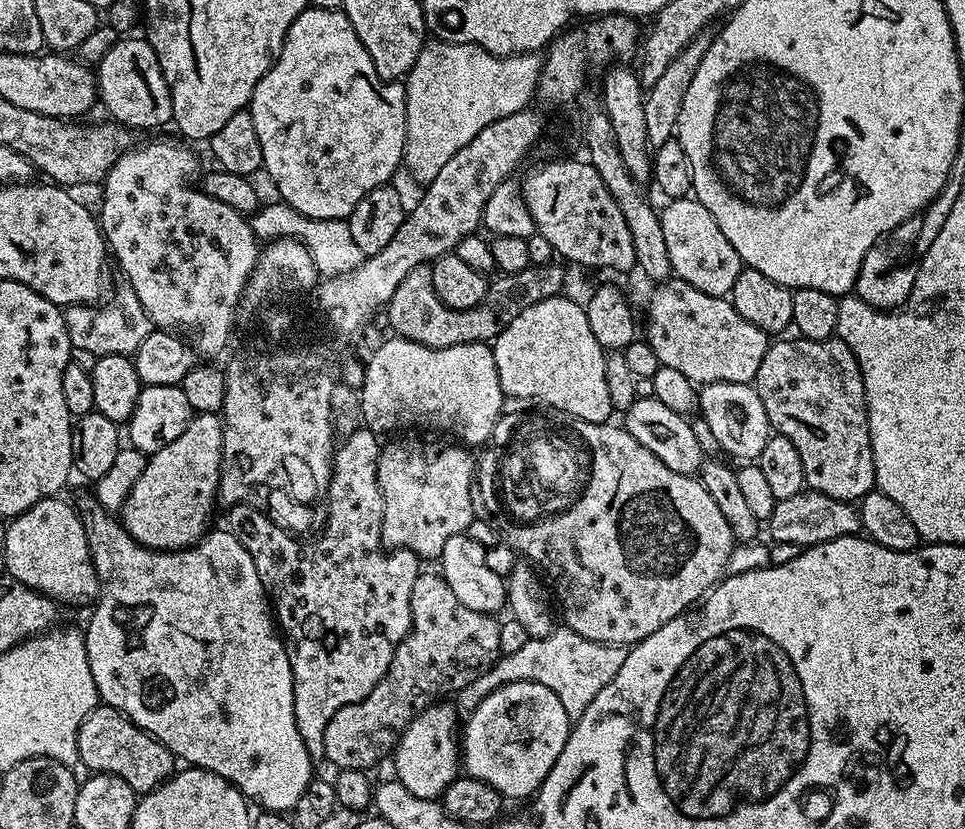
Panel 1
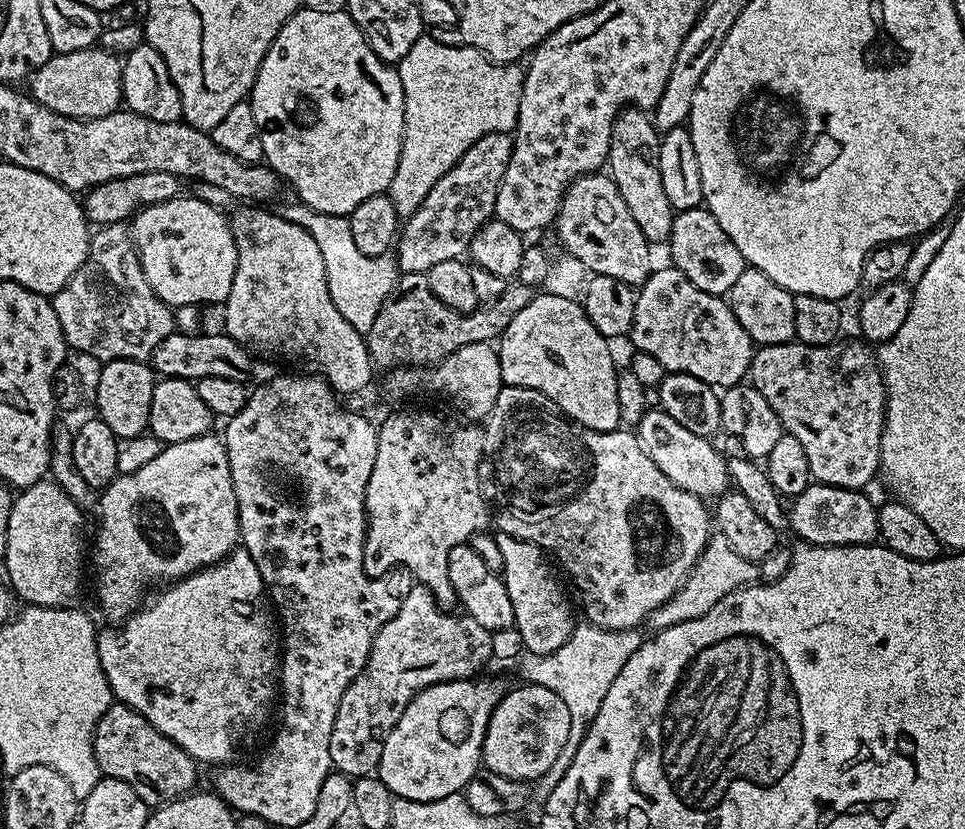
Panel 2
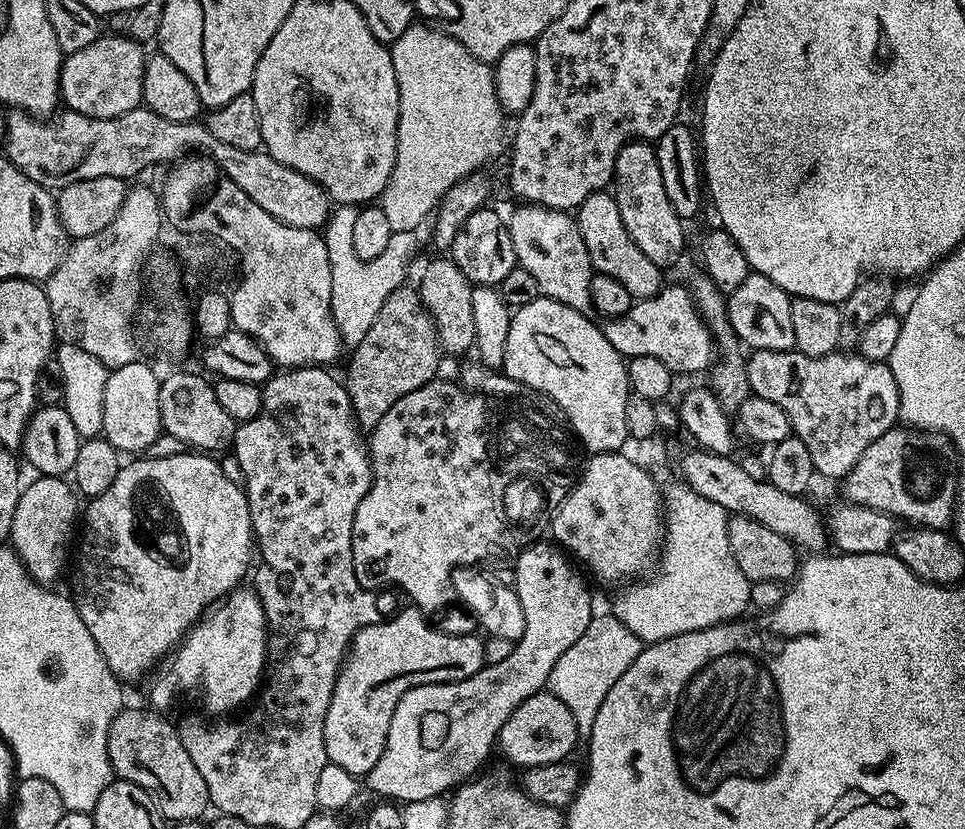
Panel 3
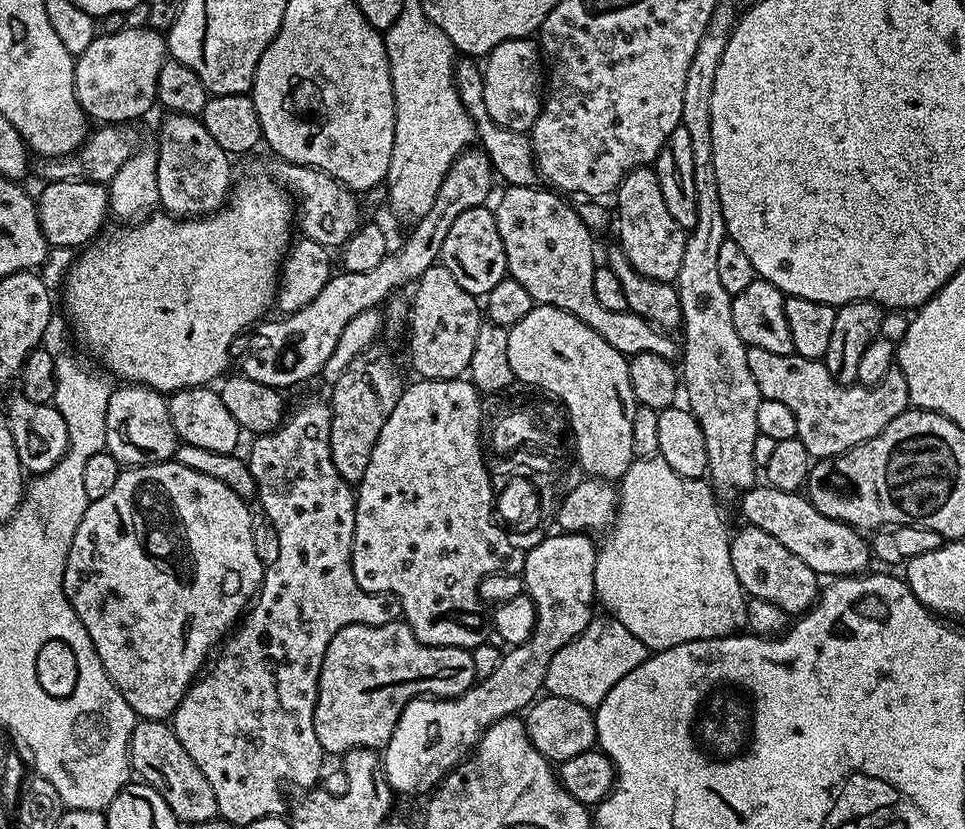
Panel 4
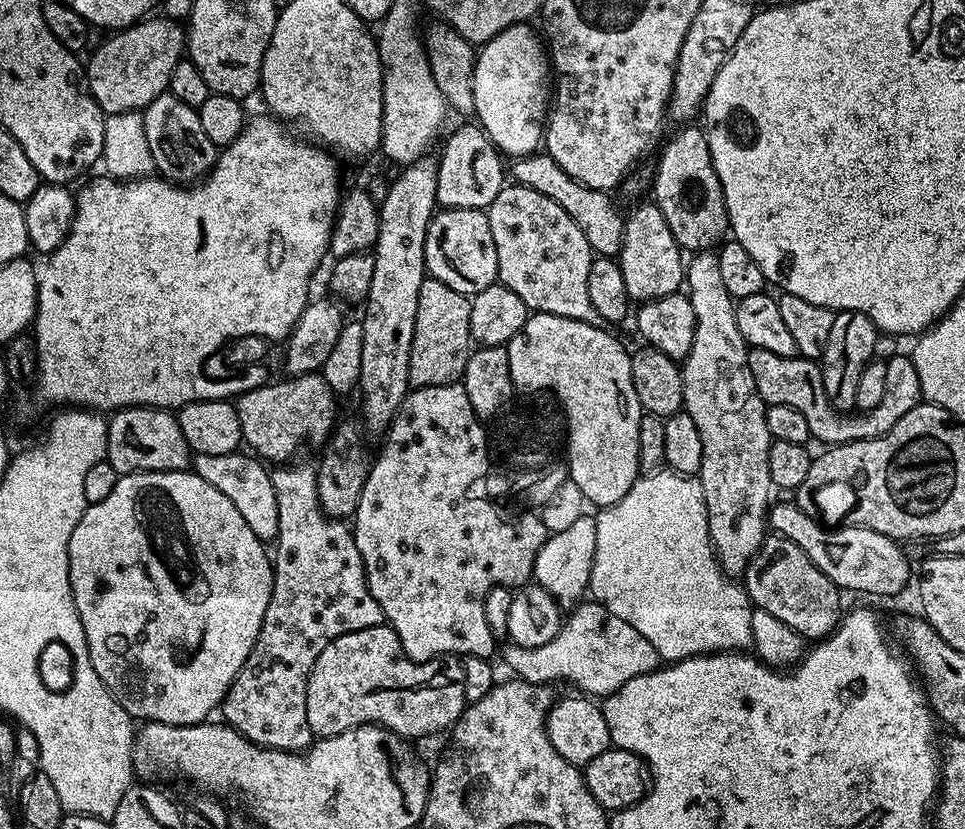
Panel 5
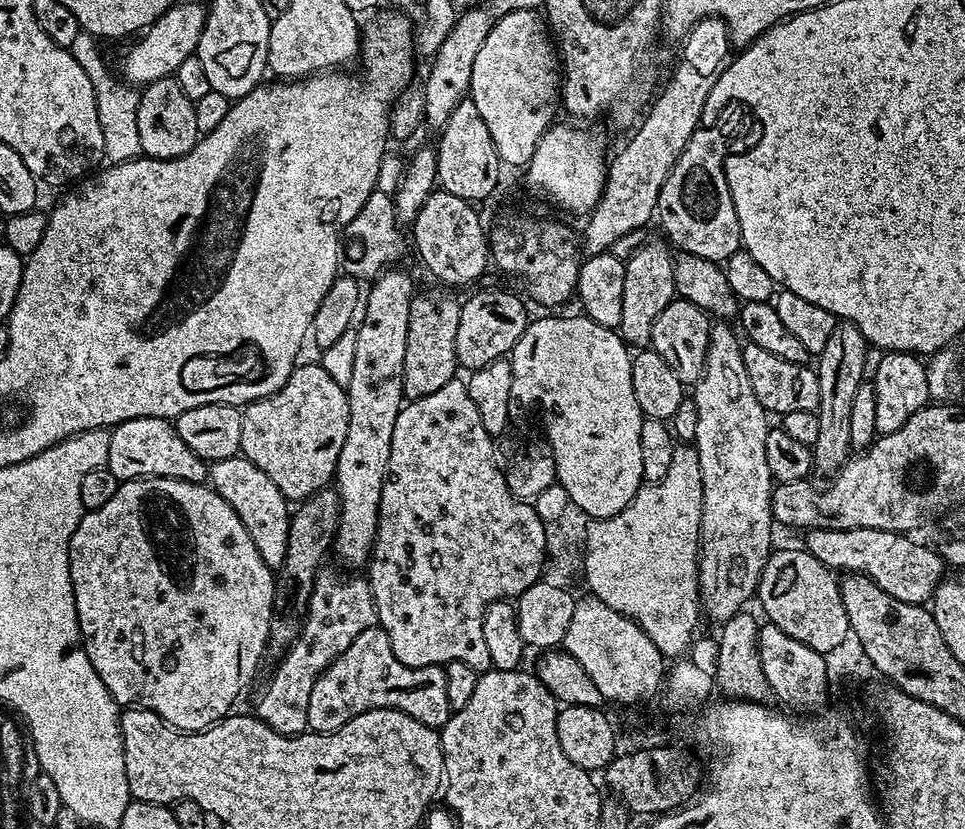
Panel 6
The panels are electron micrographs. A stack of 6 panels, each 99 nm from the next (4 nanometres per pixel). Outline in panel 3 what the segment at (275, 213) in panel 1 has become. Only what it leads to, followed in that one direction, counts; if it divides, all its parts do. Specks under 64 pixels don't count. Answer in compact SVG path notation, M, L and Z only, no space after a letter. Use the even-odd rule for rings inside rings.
M341 204L333 207L332 215L322 229L326 250L330 254L330 282L332 283L332 316L336 324L368 324L374 326L382 302L390 298L395 288L405 283L404 275L408 272L408 259L419 246L416 232L394 232L386 250L378 258L363 260L354 254L354 221L360 208L355 204Z

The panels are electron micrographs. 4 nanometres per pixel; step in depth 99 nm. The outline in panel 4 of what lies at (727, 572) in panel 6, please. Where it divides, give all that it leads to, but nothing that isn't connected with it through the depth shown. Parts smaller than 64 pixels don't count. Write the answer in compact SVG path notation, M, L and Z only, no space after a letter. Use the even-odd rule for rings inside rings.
M721 2L714 10L706 30L702 34L702 42L698 42L698 50L694 50L694 62L690 62L690 70L686 70L686 86L682 93L682 118L680 127L690 134L690 147L694 149L694 194L696 195L696 221L687 233L686 250L682 253L682 270L678 270L676 293L680 299L680 318L684 344L682 340L682 392L688 395L687 407L696 417L706 440L708 455L708 471L711 483L717 489L725 488L728 492L743 494L753 487L758 480L758 456L756 460L756 440L760 436L758 430L758 406L762 399L758 386L754 382L754 374L750 374L750 366L746 362L749 347L743 338L734 330L734 314L732 298L726 286L722 286L718 274L718 249L728 239L726 222L722 214L722 198L718 198L718 177L714 175L714 150L712 149L712 131L710 130L710 98L714 94L714 74L718 74L718 62L722 62L722 54L726 50L728 35L732 32L738 19L738 12L727 8Z

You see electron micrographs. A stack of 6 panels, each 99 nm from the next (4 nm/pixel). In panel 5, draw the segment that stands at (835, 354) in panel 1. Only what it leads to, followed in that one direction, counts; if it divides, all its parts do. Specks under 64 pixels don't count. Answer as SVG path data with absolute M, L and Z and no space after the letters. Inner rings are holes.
M749 348L748 365L750 374L754 374L754 386L758 394L764 399L765 405L794 406L802 418L806 418L808 435L813 441L821 440L821 445L845 444L855 440L873 440L904 417L909 410L914 410L916 404L921 403L918 370L914 370L914 362L904 354L897 354L887 361L886 394L882 394L882 402L874 406L869 412L859 414L845 414L840 412L826 398L826 390L822 386L820 365L815 360L806 360L797 354L794 356L779 356L770 354L770 350Z

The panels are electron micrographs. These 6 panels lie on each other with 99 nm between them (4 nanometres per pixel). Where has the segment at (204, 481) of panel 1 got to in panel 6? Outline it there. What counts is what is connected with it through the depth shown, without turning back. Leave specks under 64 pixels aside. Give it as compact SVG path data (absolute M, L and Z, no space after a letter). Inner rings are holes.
M157 476L125 480L120 483L118 490L114 490L114 498L110 498L106 506L98 506L98 510L85 511L81 515L72 535L68 557L82 647L98 678L102 678L106 690L110 690L117 705L150 710L181 732L202 732L233 711L232 703L239 698L240 691L255 678L256 671L260 668L260 659L268 648L268 631L278 589L273 569L262 562L262 554L258 554L254 542L250 542L246 526L242 526L238 514L234 514L232 507L215 490L207 483L191 484L185 480Z

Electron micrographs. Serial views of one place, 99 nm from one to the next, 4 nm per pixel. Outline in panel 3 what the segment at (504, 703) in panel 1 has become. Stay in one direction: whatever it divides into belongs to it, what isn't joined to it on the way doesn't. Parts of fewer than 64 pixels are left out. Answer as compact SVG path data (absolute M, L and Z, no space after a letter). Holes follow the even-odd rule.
M545 691L539 696L531 696L528 702L522 705L519 712L510 714L510 718L506 718L506 722L500 731L498 748L499 751L504 751L504 756L510 763L520 764L521 769L526 769L539 764L557 764L559 760L568 760L571 757L572 747L576 743L578 743L578 737L574 714L570 714L570 710L566 710L563 702L558 702L554 693Z

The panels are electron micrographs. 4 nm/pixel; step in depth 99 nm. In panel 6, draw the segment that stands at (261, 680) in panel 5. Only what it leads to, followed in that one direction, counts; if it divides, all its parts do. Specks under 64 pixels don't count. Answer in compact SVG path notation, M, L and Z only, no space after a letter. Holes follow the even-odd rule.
M324 570L316 577L308 615L303 617L300 634L279 657L280 665L273 670L254 709L262 723L287 736L299 736L309 731L310 690L314 690L314 682L318 682L320 675L340 657L350 642L354 642L354 638L358 638L358 634L362 634L362 630L377 627L371 584L363 575L348 575L352 576Z

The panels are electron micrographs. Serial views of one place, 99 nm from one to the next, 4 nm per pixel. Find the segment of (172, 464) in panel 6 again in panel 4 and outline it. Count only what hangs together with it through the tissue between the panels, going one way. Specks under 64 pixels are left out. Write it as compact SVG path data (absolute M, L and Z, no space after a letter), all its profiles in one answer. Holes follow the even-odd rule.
M125 383L124 388L113 387L110 402L106 406L106 442L105 449L122 466L139 466L141 464L167 464L175 457L178 437L174 422L170 422L170 410L165 393L155 392L144 384Z

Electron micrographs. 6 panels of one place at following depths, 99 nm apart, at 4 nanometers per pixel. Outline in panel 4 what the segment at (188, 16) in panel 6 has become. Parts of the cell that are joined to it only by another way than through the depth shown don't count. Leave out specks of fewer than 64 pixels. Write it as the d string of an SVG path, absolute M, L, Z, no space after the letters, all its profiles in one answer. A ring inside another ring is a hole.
M120 28L117 32L98 34L80 56L75 57L74 90L78 94L78 102L82 110L93 121L103 122L108 126L124 126L127 120L136 120L151 110L157 103L156 90L158 73L162 71L165 60L169 59L168 41L165 33L154 28Z

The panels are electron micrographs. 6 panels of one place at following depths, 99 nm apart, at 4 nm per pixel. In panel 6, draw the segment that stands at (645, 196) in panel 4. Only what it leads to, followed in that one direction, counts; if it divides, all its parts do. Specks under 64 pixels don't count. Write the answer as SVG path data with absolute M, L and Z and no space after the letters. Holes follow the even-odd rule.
M645 242L628 257L624 269L626 283L622 286L622 318L618 331L626 344L644 348L651 343L654 318L658 318L658 314L662 314L662 310L666 310L666 306L677 299L674 256L660 244Z

